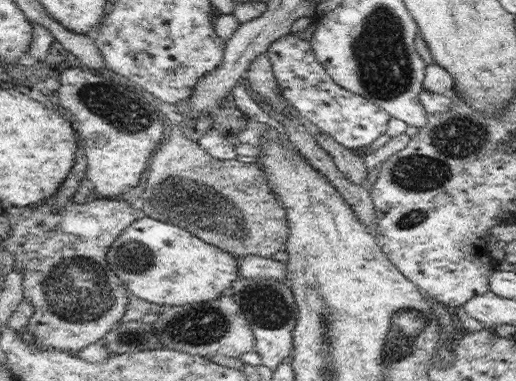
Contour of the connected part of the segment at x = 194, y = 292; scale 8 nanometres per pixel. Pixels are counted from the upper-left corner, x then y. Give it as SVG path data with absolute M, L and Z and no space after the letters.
M149 216L127 226L109 246L106 259L127 289L154 307L218 299L240 275L238 260L232 253L208 244L185 228Z

